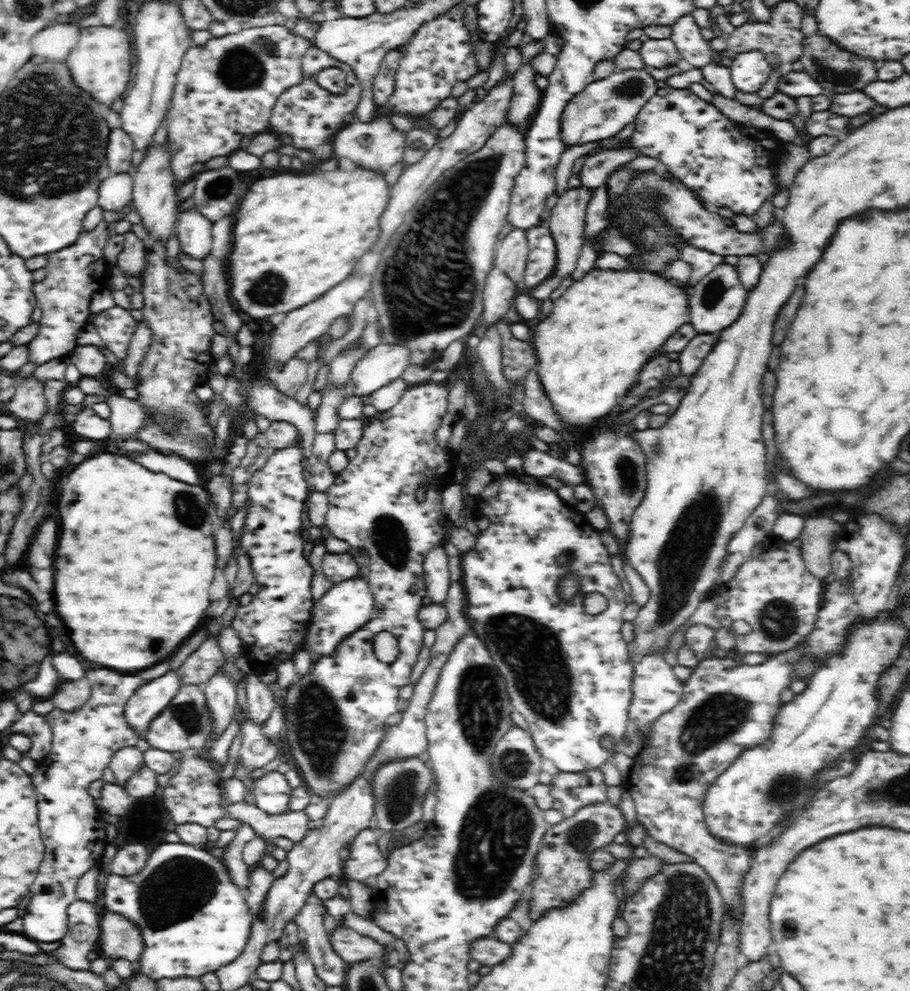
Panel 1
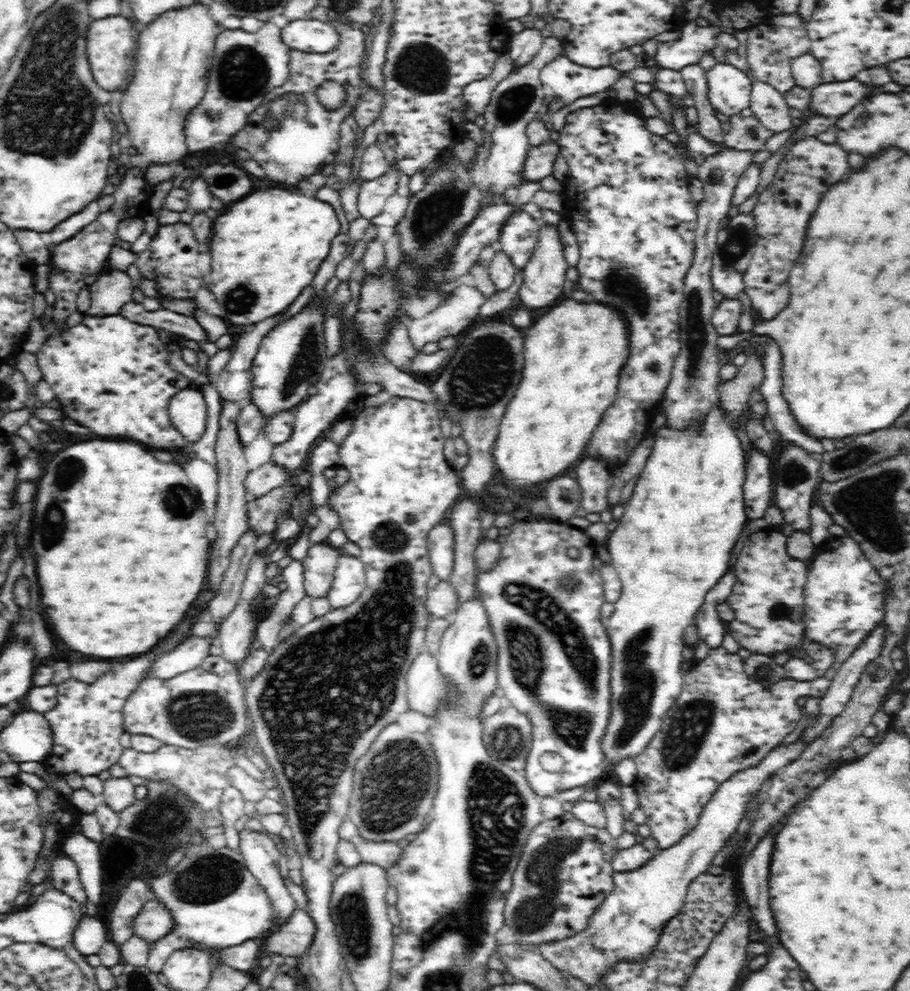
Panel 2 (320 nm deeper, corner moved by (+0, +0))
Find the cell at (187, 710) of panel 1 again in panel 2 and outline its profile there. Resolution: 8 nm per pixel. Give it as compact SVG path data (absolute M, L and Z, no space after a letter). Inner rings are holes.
M208 655L202 664L188 672L178 674L172 680L148 677L128 697L125 704L125 729L131 735L146 735L168 746L178 748L200 748L202 746L230 744L251 733L249 715L246 708L245 687L236 664L230 664L218 655Z

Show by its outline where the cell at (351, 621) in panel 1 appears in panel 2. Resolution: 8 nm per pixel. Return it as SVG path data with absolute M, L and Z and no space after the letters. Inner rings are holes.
M342 552L338 569L334 573L334 582L327 592L331 609L345 609L353 605L366 588L366 576L363 563L359 558Z

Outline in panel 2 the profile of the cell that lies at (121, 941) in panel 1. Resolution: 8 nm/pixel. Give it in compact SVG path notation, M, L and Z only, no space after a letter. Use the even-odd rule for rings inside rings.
M154 899L145 902L129 923L133 936L152 943L170 932L173 926L171 914Z

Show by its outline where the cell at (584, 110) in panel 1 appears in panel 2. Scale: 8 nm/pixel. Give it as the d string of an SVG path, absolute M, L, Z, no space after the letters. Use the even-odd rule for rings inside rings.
M556 140L532 146L526 161L526 181L534 185L543 178L548 178L554 172L554 162L558 156L561 156L561 145Z

